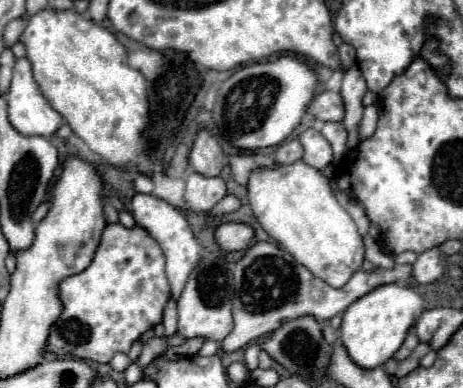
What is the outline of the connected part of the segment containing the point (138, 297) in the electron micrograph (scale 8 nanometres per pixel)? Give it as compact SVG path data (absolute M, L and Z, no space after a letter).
M118 222L106 224L98 250L92 258L92 264L84 272L62 280L60 300L64 304L64 310L60 314L60 322L56 322L54 328L50 330L50 342L48 342L50 352L72 354L76 358L94 360L94 362L110 362L116 352L128 354L130 346L146 330L162 322L164 306L170 300L170 294L166 292L164 254L158 242L142 226L126 228Z

